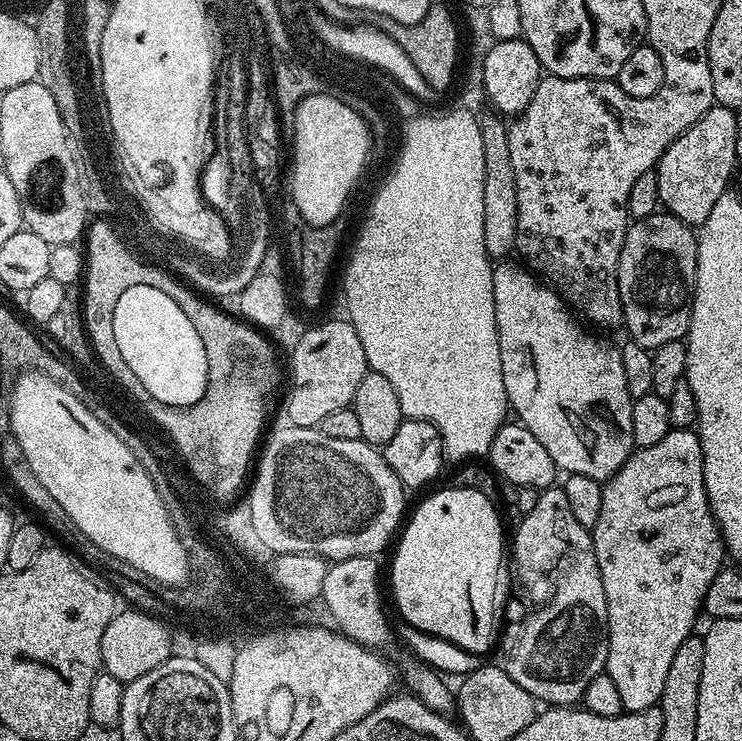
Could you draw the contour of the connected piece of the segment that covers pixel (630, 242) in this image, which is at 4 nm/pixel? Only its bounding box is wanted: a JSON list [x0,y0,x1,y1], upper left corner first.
[616,210,697,350]

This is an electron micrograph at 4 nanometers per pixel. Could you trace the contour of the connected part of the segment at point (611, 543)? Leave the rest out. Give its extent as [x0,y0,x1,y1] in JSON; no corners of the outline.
[590,428,726,712]

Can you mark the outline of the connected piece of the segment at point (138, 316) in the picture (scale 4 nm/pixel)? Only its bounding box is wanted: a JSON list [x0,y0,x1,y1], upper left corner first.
[114,286,204,404]

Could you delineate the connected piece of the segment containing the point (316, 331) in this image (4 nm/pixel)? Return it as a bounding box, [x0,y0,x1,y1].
[288,319,369,428]

